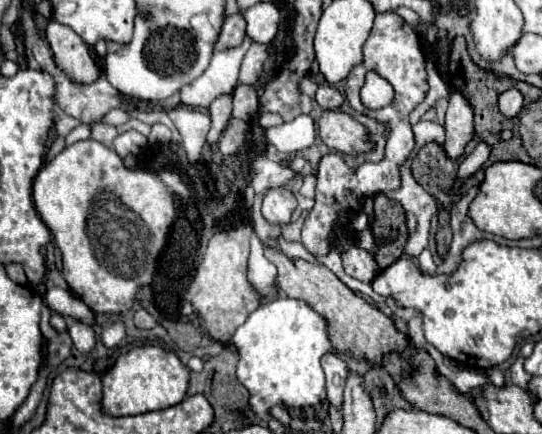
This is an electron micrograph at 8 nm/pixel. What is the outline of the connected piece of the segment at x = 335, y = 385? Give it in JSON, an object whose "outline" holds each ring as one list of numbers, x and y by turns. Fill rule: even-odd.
{"outline":[[325,355,323,359,325,359,325,375,327,375,327,399,333,407,341,409,341,403,343,403,341,387,347,383,349,367,343,359,335,355]]}

